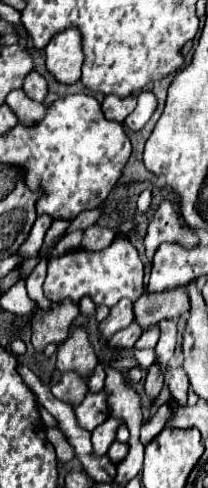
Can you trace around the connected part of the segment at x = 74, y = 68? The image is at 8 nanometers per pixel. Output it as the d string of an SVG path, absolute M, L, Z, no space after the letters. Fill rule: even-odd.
M68 27L54 35L46 45L46 67L60 83L76 83L82 69L82 39L76 27Z

